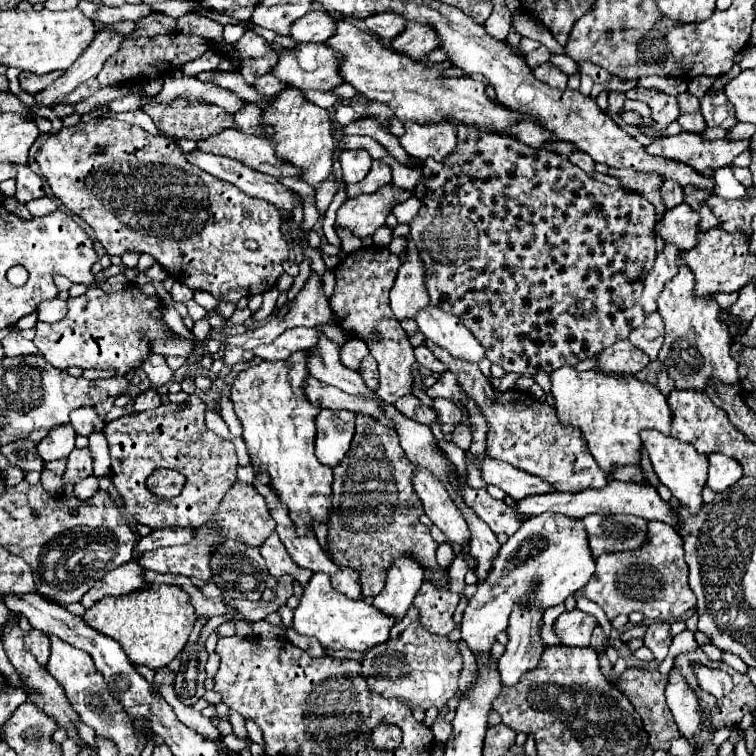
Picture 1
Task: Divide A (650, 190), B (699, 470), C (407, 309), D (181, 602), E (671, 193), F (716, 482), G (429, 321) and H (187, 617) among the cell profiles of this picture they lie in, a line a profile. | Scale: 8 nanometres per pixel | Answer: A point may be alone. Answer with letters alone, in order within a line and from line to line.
A
B
C
D H
E
F
G

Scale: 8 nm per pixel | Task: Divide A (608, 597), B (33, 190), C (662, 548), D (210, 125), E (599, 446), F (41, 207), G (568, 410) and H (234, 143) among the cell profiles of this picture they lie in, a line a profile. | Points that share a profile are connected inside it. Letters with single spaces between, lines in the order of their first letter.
A C
B
D
E G
F
H

